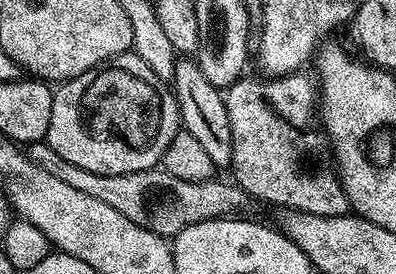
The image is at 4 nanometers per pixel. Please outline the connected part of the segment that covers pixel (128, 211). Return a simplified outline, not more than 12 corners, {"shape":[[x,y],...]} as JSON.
{"shape":[[45,140],[27,155],[57,180],[166,238],[228,217],[236,183],[87,172]]}

